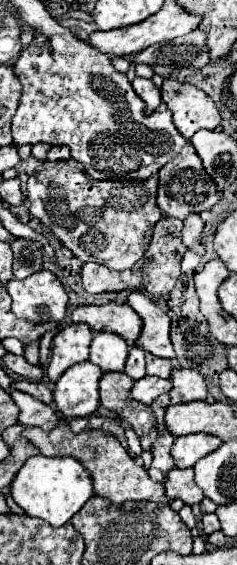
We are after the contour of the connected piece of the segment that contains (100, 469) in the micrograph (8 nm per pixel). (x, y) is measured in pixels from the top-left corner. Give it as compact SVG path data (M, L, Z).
M64 422L58 428L44 432L40 428L26 428L24 436L40 448L44 456L74 456L90 472L94 482L94 496L110 500L114 506L120 506L126 500L150 500L156 504L168 504L170 500L164 494L164 484L150 480L148 472L136 464L136 460L122 448L122 444L102 430L84 430L74 434Z

